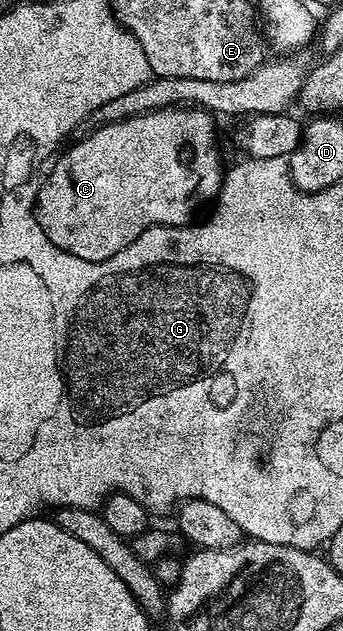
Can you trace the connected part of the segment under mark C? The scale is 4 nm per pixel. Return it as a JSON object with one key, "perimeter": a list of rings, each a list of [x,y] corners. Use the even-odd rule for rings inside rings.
{"perimeter":[[[160,108],[135,118],[102,124],[80,137],[76,141],[78,144],[70,143],[52,161],[49,177],[40,181],[37,190],[35,211],[43,234],[47,234],[59,250],[67,250],[75,254],[75,258],[103,262],[131,246],[131,242],[149,228],[179,228],[190,223],[196,217],[193,215],[197,207],[208,200],[210,203],[221,190],[223,167],[213,120],[214,117],[204,108]]]}

